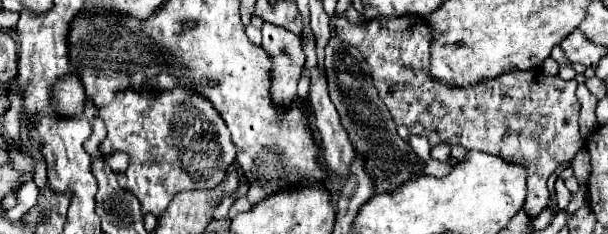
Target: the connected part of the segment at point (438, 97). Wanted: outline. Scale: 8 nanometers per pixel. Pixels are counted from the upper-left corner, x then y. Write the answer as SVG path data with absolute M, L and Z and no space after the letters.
M345 16L337 20L339 38L347 44L359 48L371 66L371 76L379 90L381 100L389 108L393 120L409 128L411 134L429 138L431 146L435 144L461 144L467 150L479 150L507 158L509 162L521 162L529 170L527 178L527 200L525 210L535 218L549 202L547 180L563 162L571 162L573 156L581 150L583 138L579 134L579 112L581 104L575 96L577 80L561 80L558 75L543 75L542 71L507 72L495 80L485 80L467 88L443 86L435 82L429 74L431 58L431 26L427 26L423 16L401 16L401 18L375 18L363 26L351 24Z

